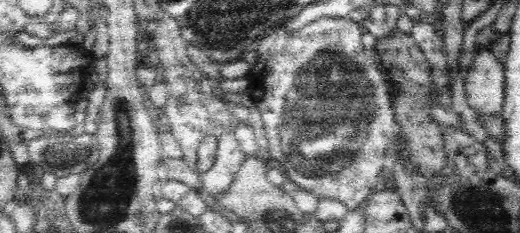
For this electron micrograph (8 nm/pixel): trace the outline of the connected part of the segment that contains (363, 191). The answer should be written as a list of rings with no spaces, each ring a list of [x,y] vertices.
[[[321,16],[315,22],[309,23],[301,30],[297,30],[297,32],[285,31],[285,28],[277,28],[275,32],[271,32],[271,34],[262,38],[254,46],[257,50],[257,62],[250,66],[250,71],[246,78],[249,82],[246,93],[250,97],[250,102],[255,102],[255,106],[259,109],[262,116],[268,140],[267,151],[270,160],[285,172],[287,180],[297,184],[301,190],[315,195],[318,199],[325,197],[337,200],[344,204],[348,211],[359,209],[375,192],[374,186],[380,181],[379,174],[381,174],[381,170],[383,170],[384,166],[389,165],[387,150],[398,128],[390,101],[392,95],[386,83],[386,77],[383,75],[383,68],[378,63],[378,54],[374,50],[365,49],[365,46],[361,44],[362,34],[365,34],[365,28],[361,28],[361,25],[348,17]]]

